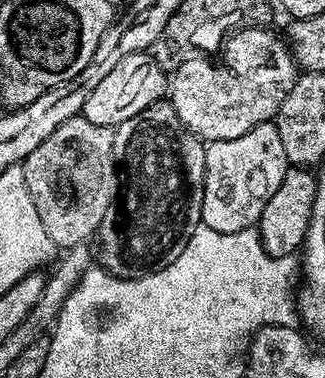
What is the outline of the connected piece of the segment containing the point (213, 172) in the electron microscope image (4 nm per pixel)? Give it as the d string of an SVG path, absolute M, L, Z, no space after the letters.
M273 121L255 125L243 137L209 143L199 219L210 231L248 231L263 213L263 205L279 189L287 170L279 132Z

